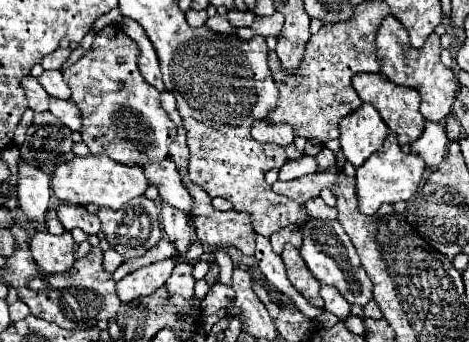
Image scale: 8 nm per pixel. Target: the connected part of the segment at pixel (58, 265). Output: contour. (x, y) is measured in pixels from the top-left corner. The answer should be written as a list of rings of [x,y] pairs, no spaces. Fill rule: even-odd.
[[[69,231],[63,235],[51,235],[51,233],[31,233],[29,237],[29,249],[35,259],[35,263],[45,273],[65,273],[73,267],[73,237]]]

